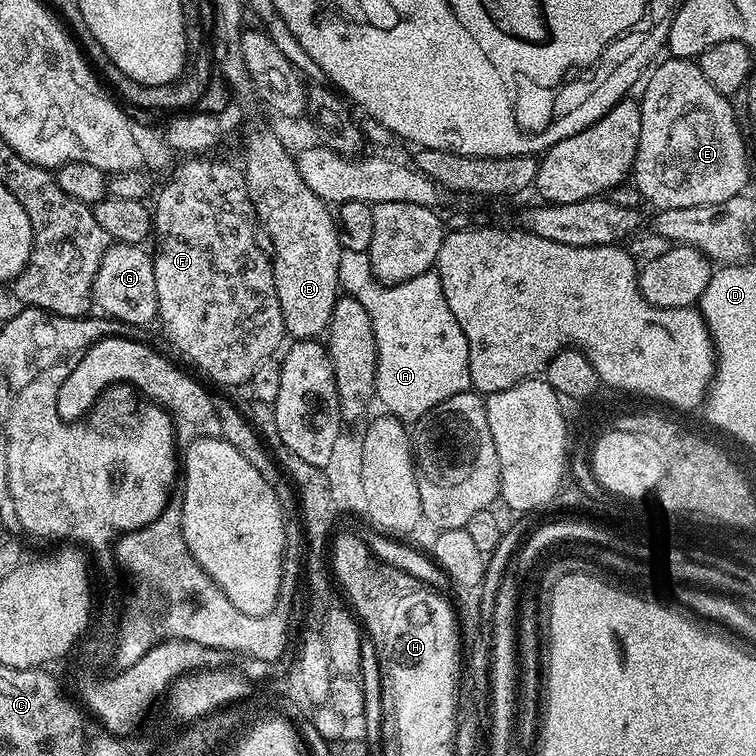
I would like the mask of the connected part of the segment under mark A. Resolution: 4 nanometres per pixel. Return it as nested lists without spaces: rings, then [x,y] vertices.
[[[343,248],[338,262],[338,280],[341,291],[354,294],[372,317],[377,348],[374,396],[384,403],[385,413],[405,422],[415,422],[434,406],[446,402],[446,398],[454,398],[454,394],[462,394],[472,388],[468,339],[466,334],[462,334],[462,326],[458,326],[458,318],[450,314],[446,294],[442,294],[441,278],[434,270],[413,276],[402,283],[386,285],[374,276],[367,253]]]

